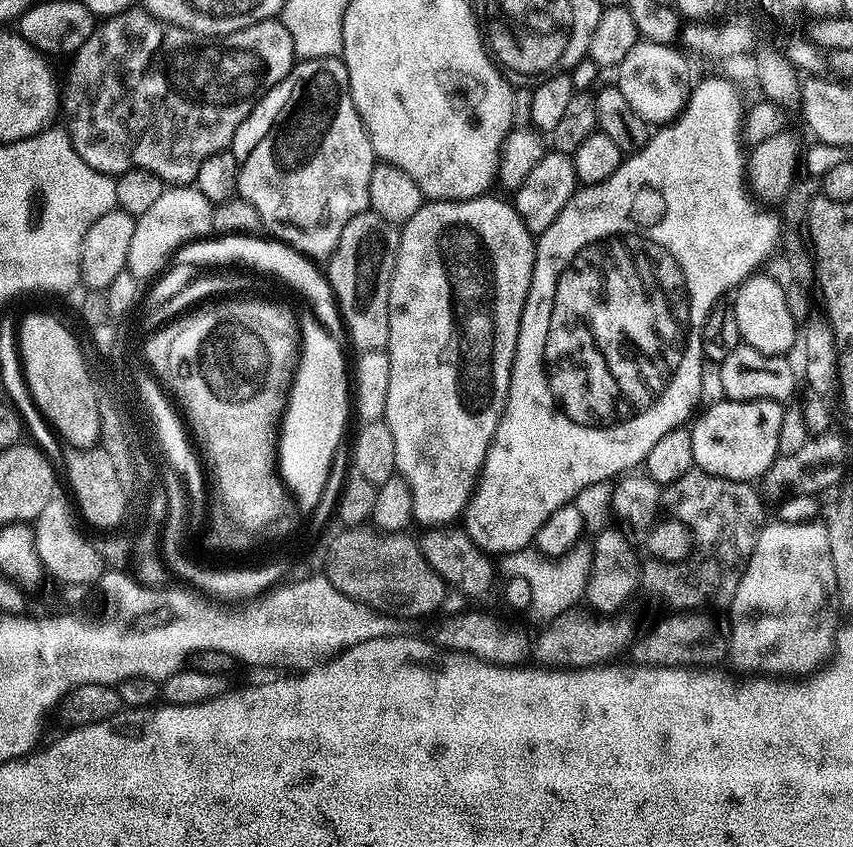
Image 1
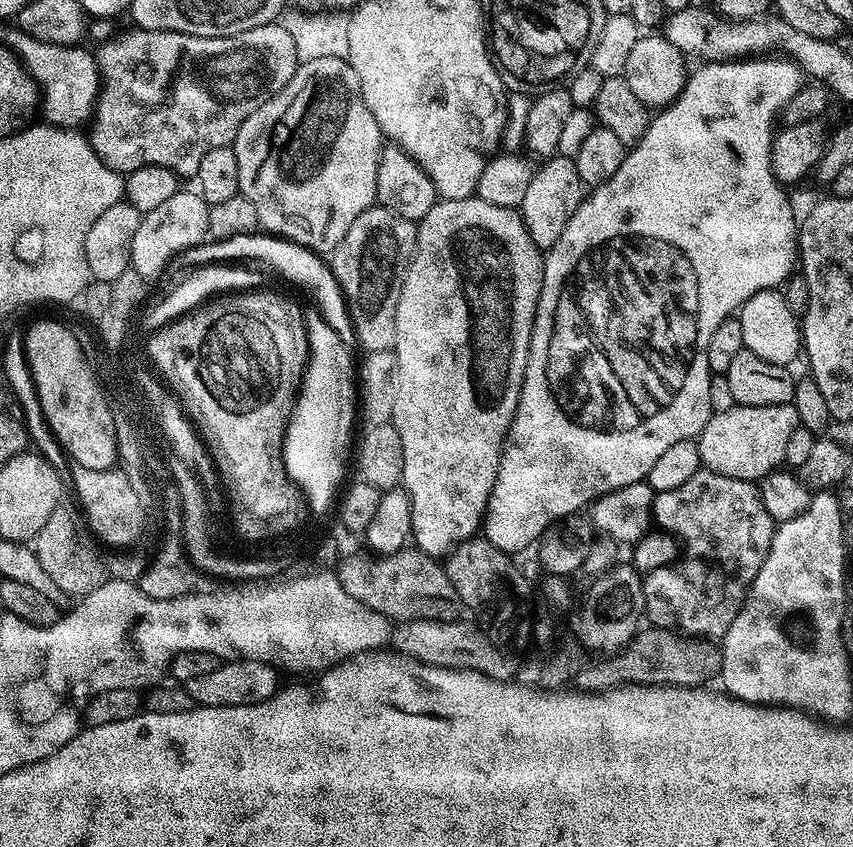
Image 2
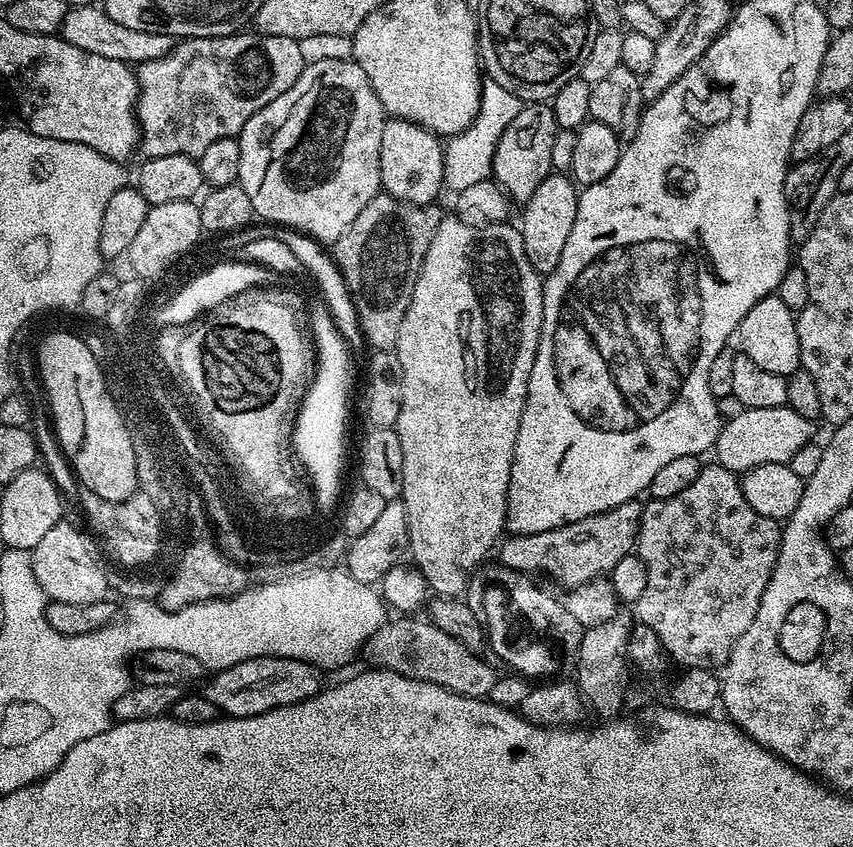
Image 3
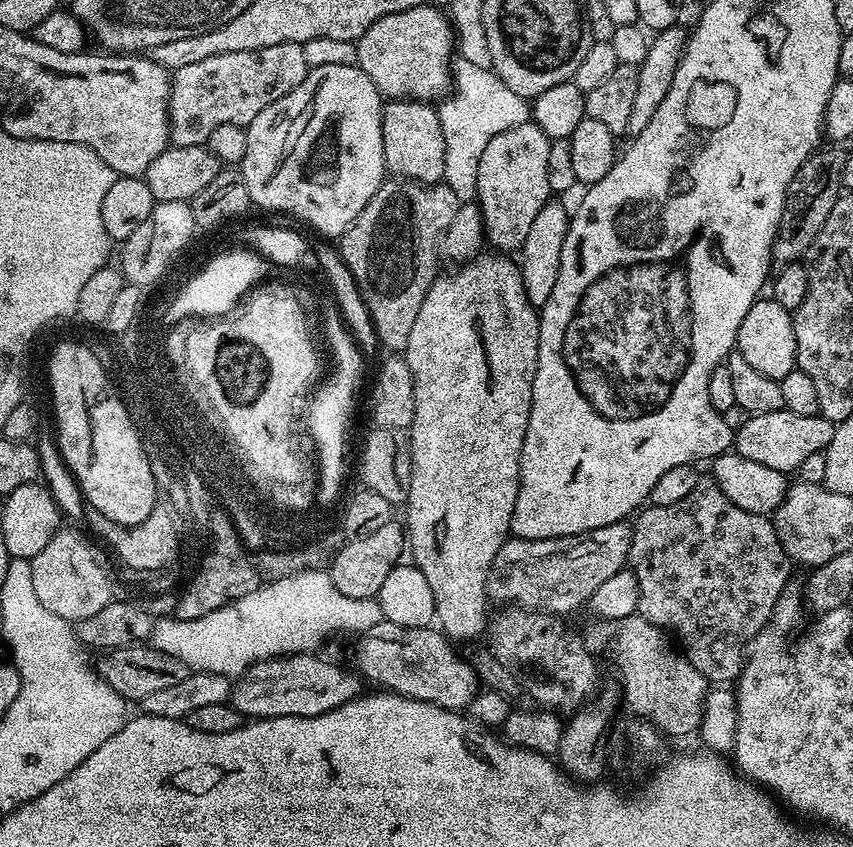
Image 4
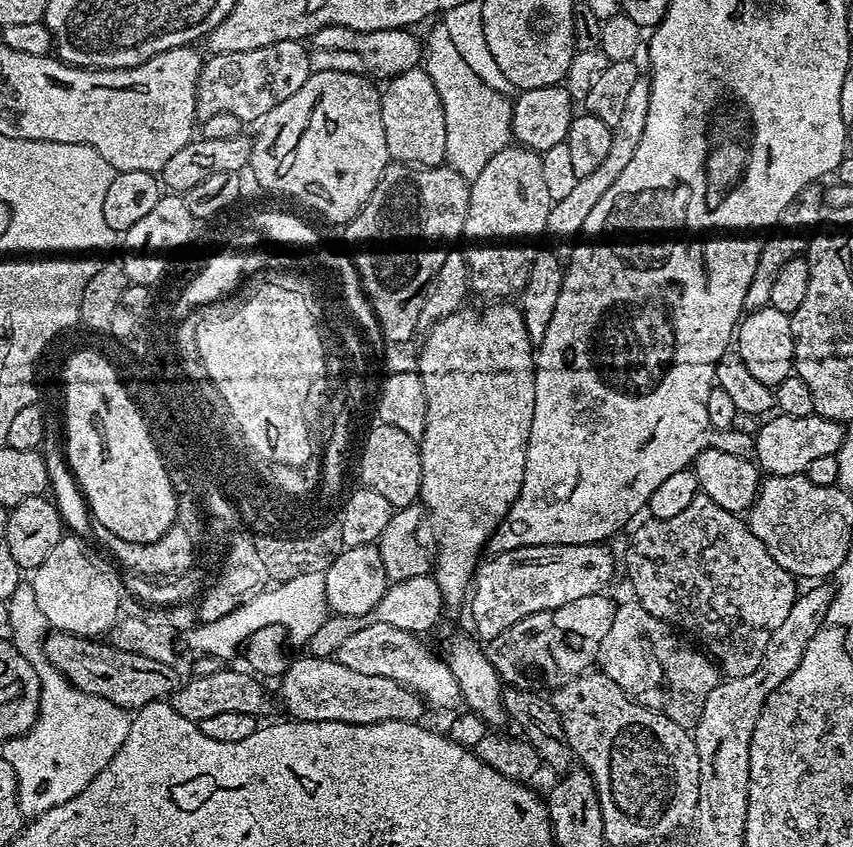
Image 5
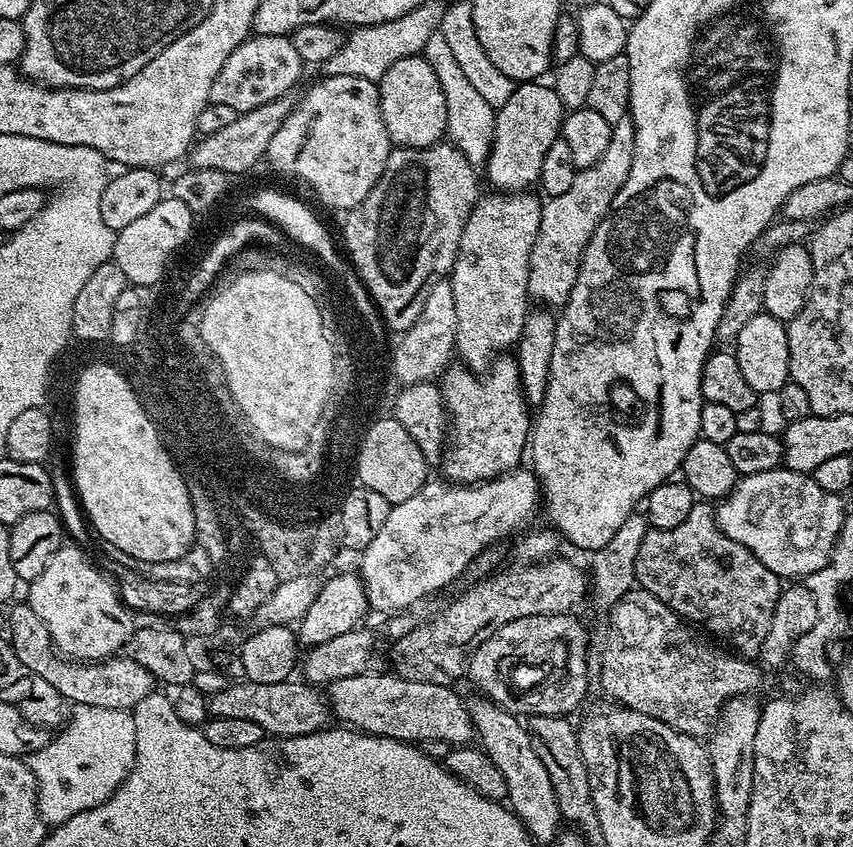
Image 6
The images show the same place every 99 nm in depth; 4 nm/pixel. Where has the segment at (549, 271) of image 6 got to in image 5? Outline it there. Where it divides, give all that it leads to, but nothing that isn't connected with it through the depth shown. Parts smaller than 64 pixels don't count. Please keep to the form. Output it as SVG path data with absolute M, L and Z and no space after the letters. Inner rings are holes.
M644 78L634 82L634 90L630 90L628 101L626 101L626 110L622 113L622 119L618 121L618 126L612 129L612 141L610 142L610 151L607 152L606 159L598 165L598 170L594 170L594 174L582 176L578 186L574 186L574 191L566 198L553 203L547 226L549 233L553 232L556 236L572 236L576 232L577 235L583 229L590 210L594 210L598 198L602 198L602 194L606 194L606 190L610 190L610 186L614 186L614 181L618 178L618 174L622 174L622 170L626 170L626 165L630 162L630 158L634 158L634 153L638 150L638 142L642 142L642 130L646 130L648 86L649 81Z

